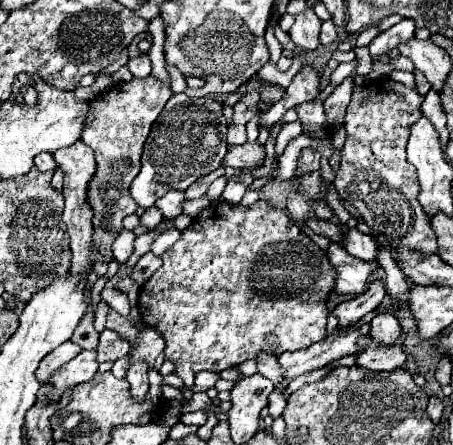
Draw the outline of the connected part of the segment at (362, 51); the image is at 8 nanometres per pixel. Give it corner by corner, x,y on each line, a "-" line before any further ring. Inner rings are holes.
356,46
354,48
356,52
356,60
358,60
358,68
356,68
356,74
364,76
370,72
370,66
372,66
372,58
370,58
370,53
366,46

